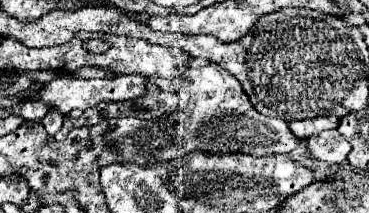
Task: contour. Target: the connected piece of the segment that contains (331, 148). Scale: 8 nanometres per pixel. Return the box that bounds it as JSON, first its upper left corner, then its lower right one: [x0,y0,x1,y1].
[307,129,351,165]

